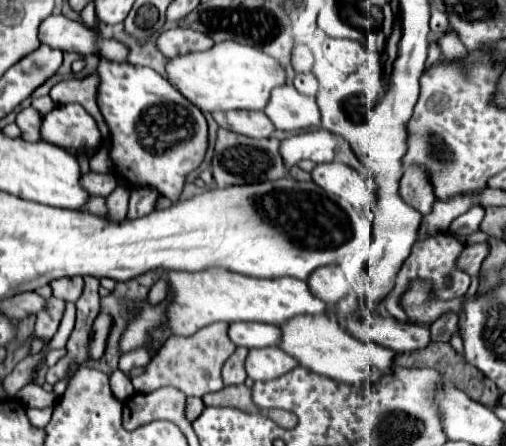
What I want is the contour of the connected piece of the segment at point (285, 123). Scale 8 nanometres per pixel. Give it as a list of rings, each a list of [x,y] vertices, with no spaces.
[[[295,86],[273,88],[273,96],[265,108],[277,130],[307,130],[321,126],[321,110],[315,96],[305,96]]]

